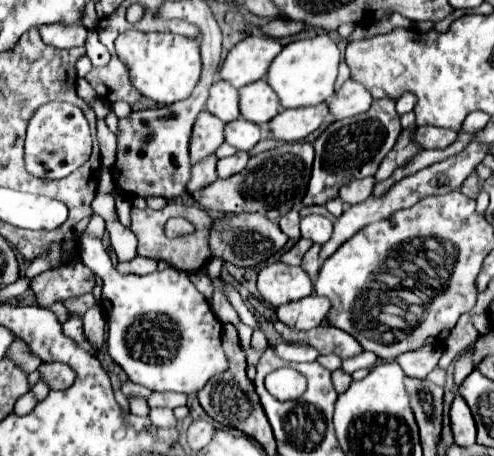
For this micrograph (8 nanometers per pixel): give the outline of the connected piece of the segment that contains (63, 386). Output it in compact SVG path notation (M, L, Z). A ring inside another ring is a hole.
M43 364L39 366L39 372L51 390L67 390L75 382L75 370L67 364Z

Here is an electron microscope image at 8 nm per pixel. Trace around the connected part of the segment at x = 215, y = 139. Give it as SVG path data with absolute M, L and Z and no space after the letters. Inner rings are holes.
M203 110L193 126L193 134L191 134L191 160L193 164L207 158L209 154L213 154L223 142L225 142L225 124L215 118L211 112Z

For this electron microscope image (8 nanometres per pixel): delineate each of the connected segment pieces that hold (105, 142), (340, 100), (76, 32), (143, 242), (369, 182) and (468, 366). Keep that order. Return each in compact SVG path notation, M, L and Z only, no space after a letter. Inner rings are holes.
M97 120L97 140L99 140L99 148L101 148L101 164L111 168L115 164L117 140L103 120Z
M349 78L343 84L341 92L337 92L337 96L329 102L331 102L331 116L335 120L343 120L343 118L367 112L371 102L373 102L373 96L363 84Z
M53 24L51 28L39 28L39 32L45 44L63 48L63 50L85 46L85 40L87 40L87 28L83 24L75 28L63 28L63 24Z
M169 202L163 210L153 210L153 208L143 208L141 210L141 208L133 206L129 228L139 240L139 246L137 246L139 256L147 256L147 258L155 258L155 260L167 260L177 270L195 272L195 270L201 270L211 258L211 250L207 246L207 228L211 228L211 224L213 224L213 220L209 218L209 214L205 210L201 210L197 206L185 206L185 204ZM173 216L191 218L191 224L195 224L195 232L179 236L179 238L167 238L165 236L165 224Z
M363 178L363 180L353 180L351 184L343 186L339 190L339 198L345 204L357 204L357 202L367 200L371 192L373 192L373 178Z
M471 346L463 356L459 356L459 360L455 362L455 384L461 384L471 372L473 372L473 352L475 348Z

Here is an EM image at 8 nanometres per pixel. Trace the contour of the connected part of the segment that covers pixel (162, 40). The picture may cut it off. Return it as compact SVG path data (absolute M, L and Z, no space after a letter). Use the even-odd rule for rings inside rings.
M129 30L117 38L115 46L117 46L117 56L131 70L131 84L139 88L139 92L145 98L151 98L161 106L189 98L195 84L201 78L203 62L201 62L199 42L195 38L179 34L159 34L159 32L145 34Z

